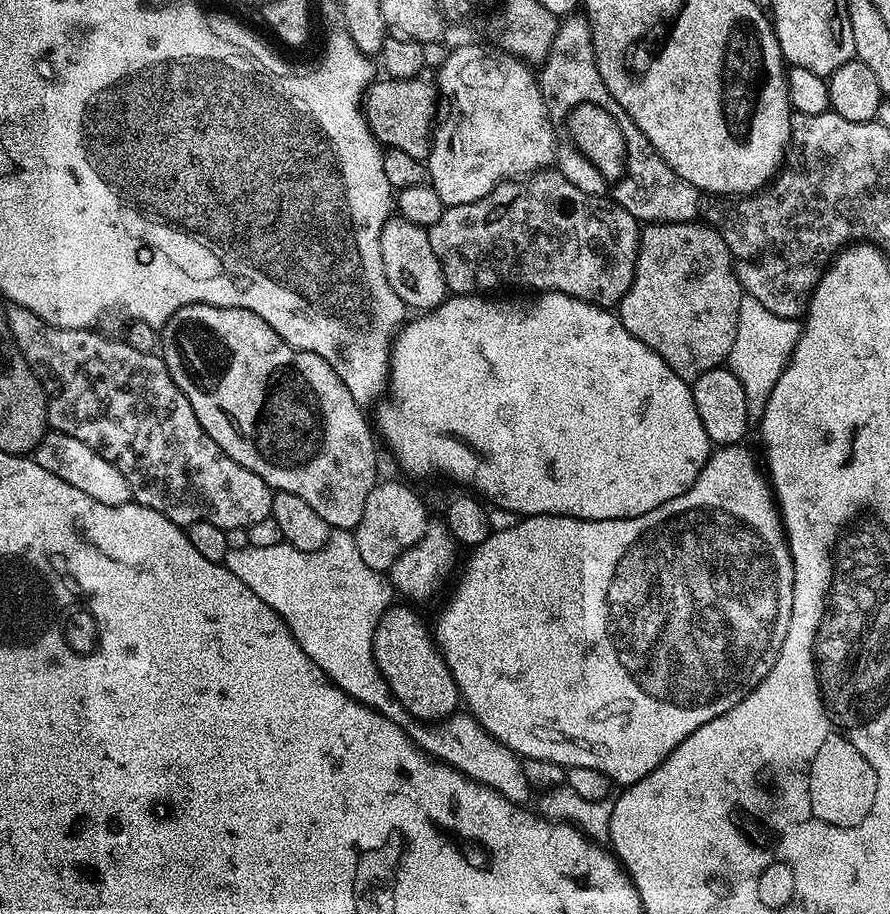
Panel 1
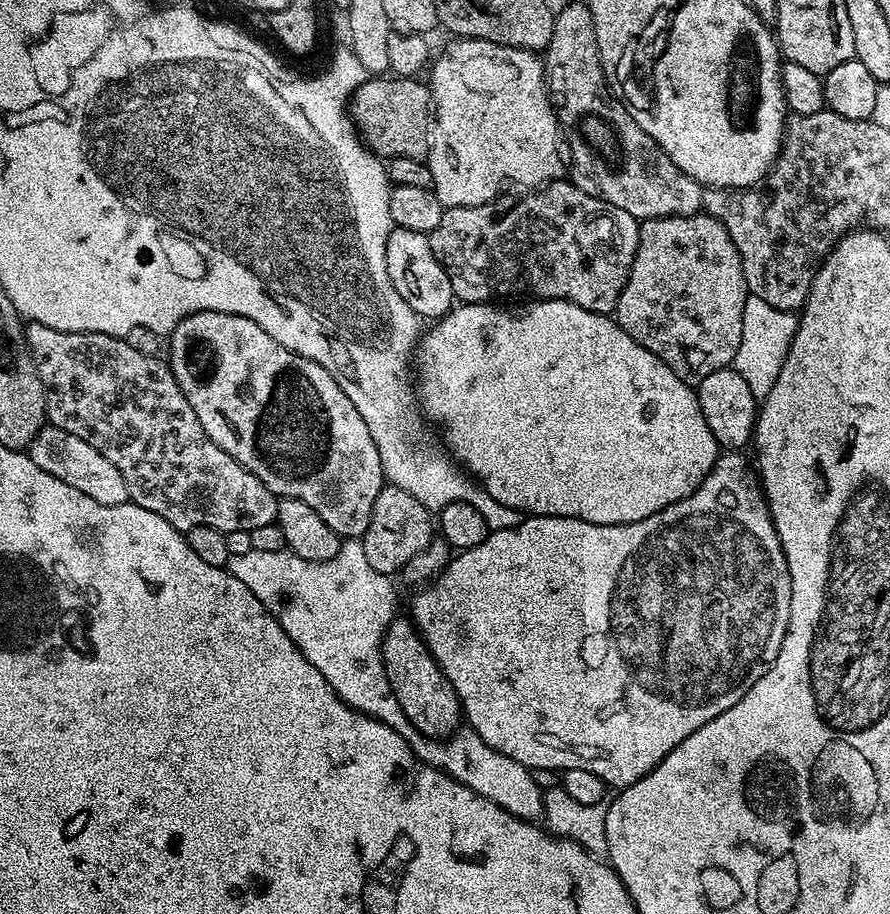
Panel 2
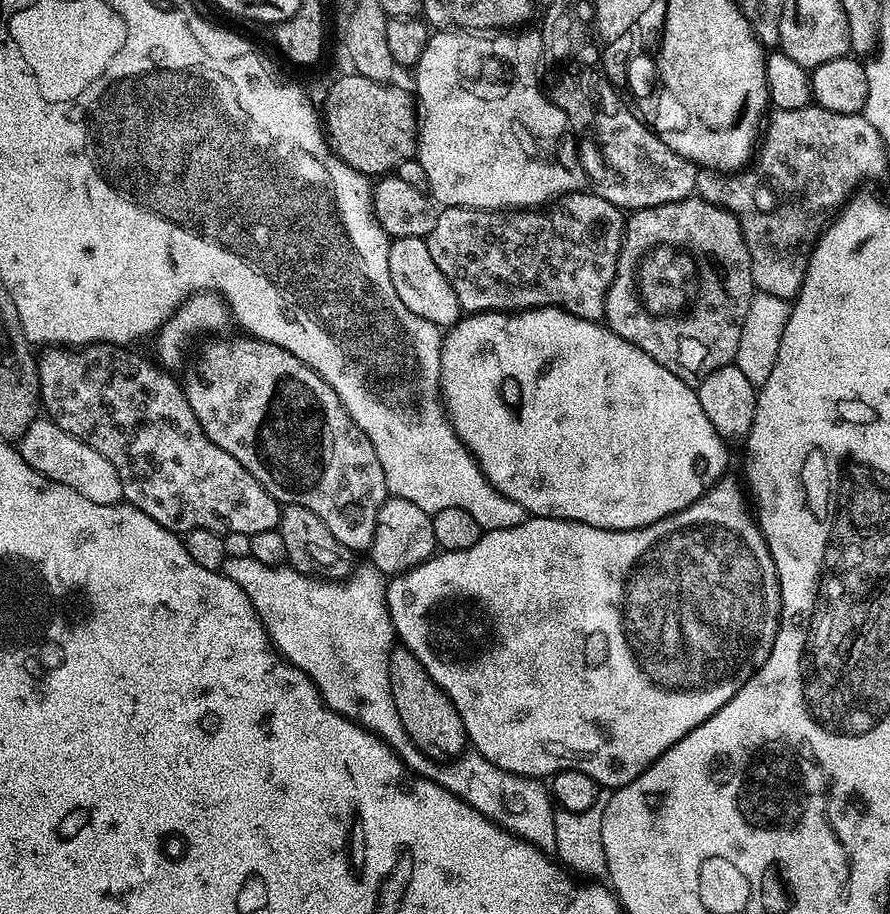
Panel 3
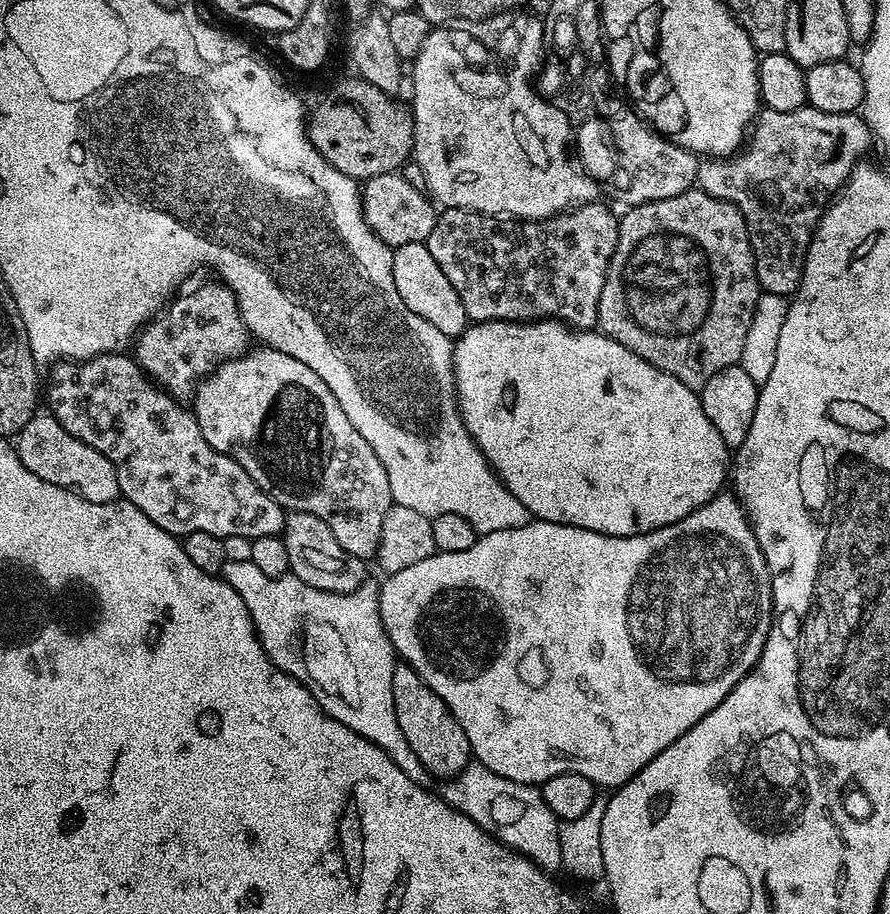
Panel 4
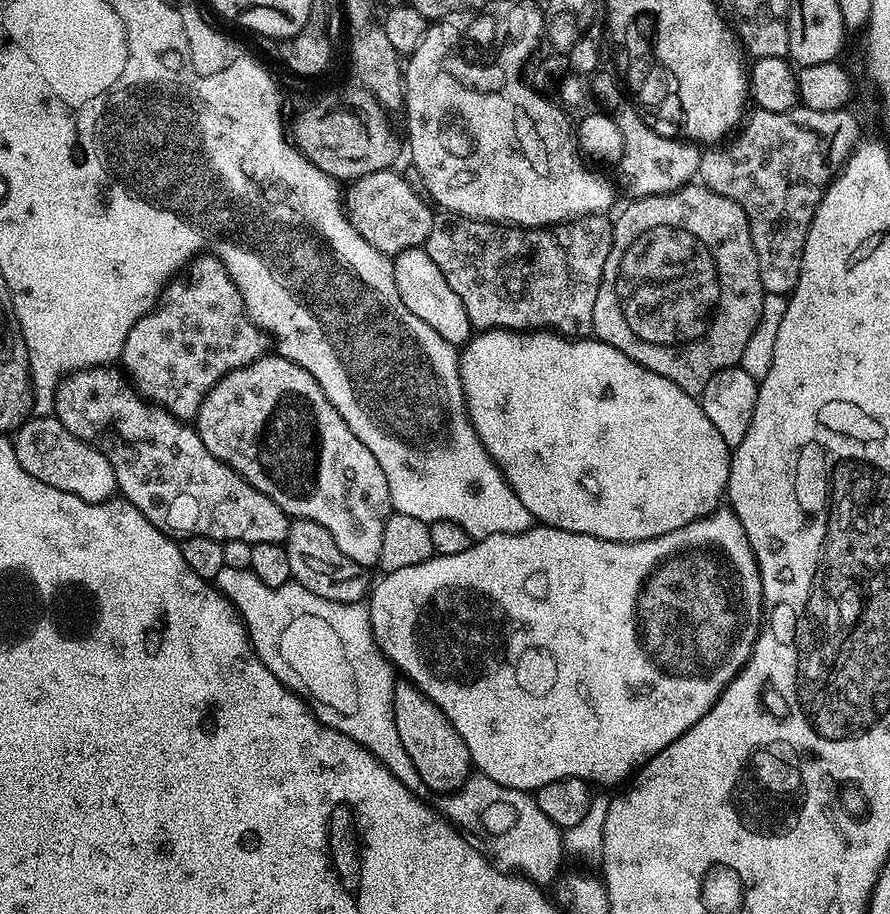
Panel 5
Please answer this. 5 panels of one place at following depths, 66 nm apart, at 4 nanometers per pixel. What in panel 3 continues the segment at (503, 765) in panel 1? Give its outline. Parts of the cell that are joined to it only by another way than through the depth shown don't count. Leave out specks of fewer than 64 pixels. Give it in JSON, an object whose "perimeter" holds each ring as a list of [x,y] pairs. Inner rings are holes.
{"perimeter":[[[252,556],[228,558],[222,571],[231,580],[238,582],[242,590],[246,590],[246,598],[250,598],[276,651],[288,663],[301,668],[315,682],[316,689],[320,691],[321,698],[329,708],[333,708],[347,720],[361,724],[368,731],[375,732],[399,754],[405,766],[416,773],[417,777],[432,780],[450,790],[455,796],[474,806],[474,810],[478,810],[488,820],[505,828],[507,832],[515,832],[528,844],[535,844],[541,852],[555,853],[554,820],[557,809],[549,789],[545,785],[543,788],[539,779],[504,772],[494,766],[494,762],[482,758],[482,754],[475,750],[465,750],[451,762],[437,762],[415,744],[410,734],[406,734],[406,726],[402,726],[402,718],[398,718],[398,706],[394,706],[394,694],[390,690],[388,656],[392,653],[398,637],[388,609],[388,586],[384,573],[372,567],[371,563],[364,562],[361,568],[359,565],[347,577],[346,582],[341,582],[306,576],[291,566],[258,562]]]}

